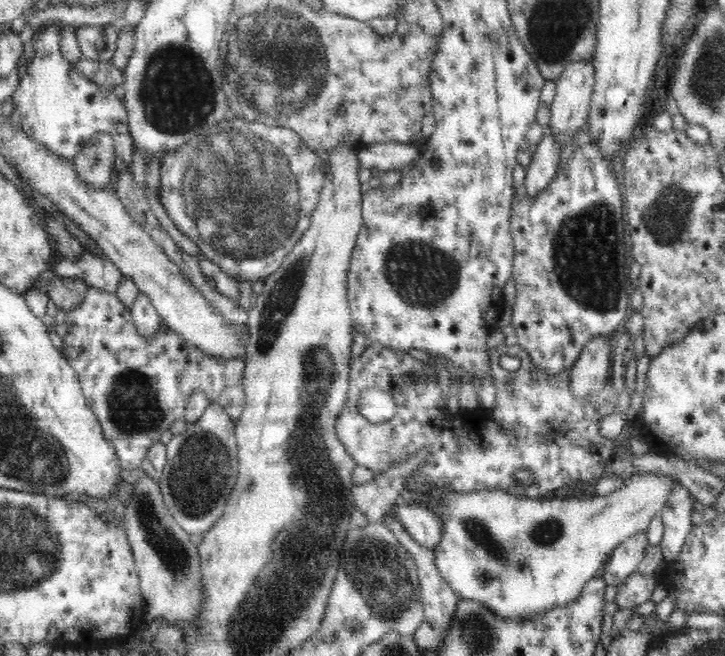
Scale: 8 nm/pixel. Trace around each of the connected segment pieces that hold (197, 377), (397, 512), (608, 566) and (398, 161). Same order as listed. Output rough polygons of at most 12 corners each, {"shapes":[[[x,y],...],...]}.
{"shapes":[[[116,293],[67,311],[62,355],[122,469],[194,392],[243,384],[160,321]],[[399,502],[392,515],[434,551],[444,525],[430,509]],[[645,532],[618,544],[602,569],[607,586],[636,572],[648,545]],[[376,143],[358,149],[359,164],[382,173],[414,162],[411,144]]]}

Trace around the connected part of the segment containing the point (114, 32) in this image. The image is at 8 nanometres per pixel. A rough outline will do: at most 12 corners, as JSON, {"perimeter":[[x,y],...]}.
{"perimeter":[[117,24],[74,30],[82,58],[110,61]]}

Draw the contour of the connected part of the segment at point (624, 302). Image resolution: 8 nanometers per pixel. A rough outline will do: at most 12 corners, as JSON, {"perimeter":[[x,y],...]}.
{"perimeter":[[578,147],[515,192],[511,327],[539,374],[618,336],[623,188]]}

